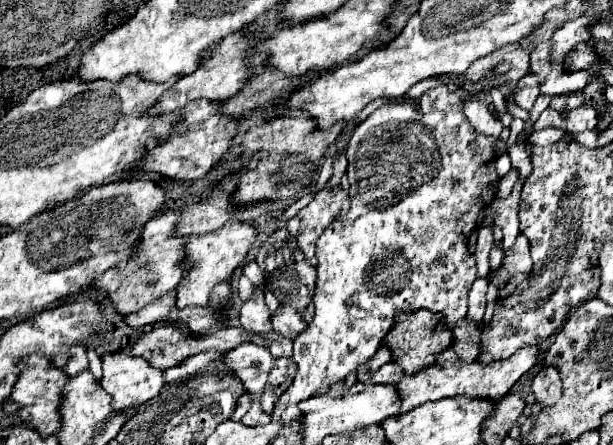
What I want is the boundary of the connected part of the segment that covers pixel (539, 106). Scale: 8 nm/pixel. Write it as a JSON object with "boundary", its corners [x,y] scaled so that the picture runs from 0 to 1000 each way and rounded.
{"boundary":[[[879,213],[874,222],[871,238],[868,247],[863,252],[865,267],[858,279],[855,288],[855,297],[858,297],[858,310],[865,306],[865,288],[871,281],[871,276],[876,272],[881,256],[894,243],[899,227],[899,216],[894,213]]]}

